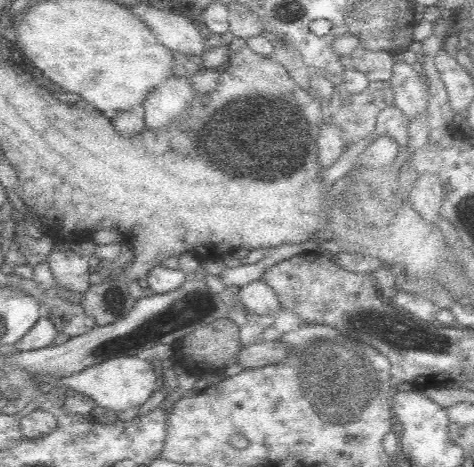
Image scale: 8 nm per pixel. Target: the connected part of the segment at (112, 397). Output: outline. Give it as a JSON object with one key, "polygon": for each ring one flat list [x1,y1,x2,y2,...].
{"polygon":[[116,356,116,358,108,358,102,364,90,366,78,374,60,378,56,382,56,390,66,392,68,388,74,394,84,394,90,396,94,400,94,404,98,408,104,408,110,416,118,416,122,412,130,412,130,410,140,410,150,396,156,392,156,362,146,358,146,356]]}

